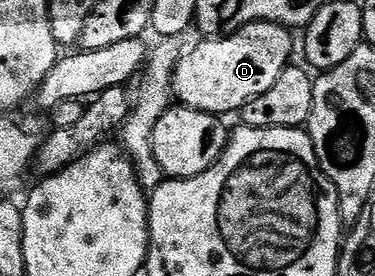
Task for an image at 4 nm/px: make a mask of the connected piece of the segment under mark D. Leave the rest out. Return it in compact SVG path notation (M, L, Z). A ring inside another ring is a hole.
M249 24L230 36L218 36L216 38L205 38L193 49L182 55L181 61L173 71L173 95L178 105L186 108L194 108L200 112L236 113L247 102L251 102L259 94L267 94L271 86L283 74L283 70L290 67L293 56L294 33L283 24Z

